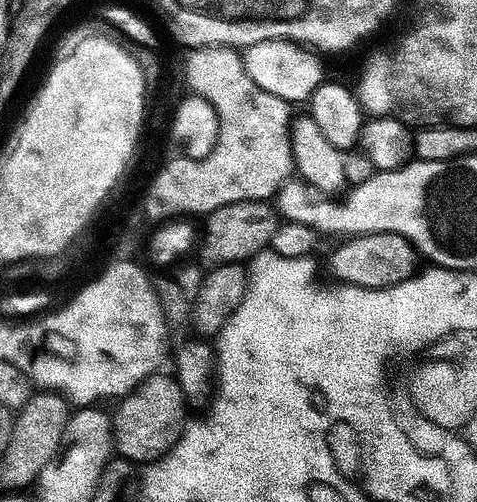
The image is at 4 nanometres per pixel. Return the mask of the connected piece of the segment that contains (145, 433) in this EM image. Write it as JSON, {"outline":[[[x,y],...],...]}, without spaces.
{"outline":[[[157,373],[152,375],[135,391],[124,397],[119,404],[119,411],[116,412],[116,418],[113,420],[114,428],[114,445],[117,454],[120,454],[130,460],[131,464],[142,464],[142,467],[149,466],[156,463],[160,459],[164,459],[176,447],[178,441],[181,440],[185,433],[185,429],[190,422],[188,416],[188,407],[190,408],[190,401],[182,389],[180,382],[175,376],[164,375],[165,373]]]}

